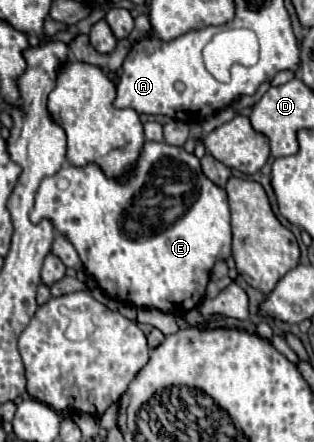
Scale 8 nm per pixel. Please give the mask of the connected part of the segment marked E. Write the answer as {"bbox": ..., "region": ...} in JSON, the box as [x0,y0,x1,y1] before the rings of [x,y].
{"bbox":[30,142,232,316],"region":[[[144,142],[136,164],[124,180],[108,178],[98,164],[64,164],[60,172],[44,178],[36,192],[36,206],[30,212],[30,220],[38,224],[44,218],[74,244],[90,278],[106,296],[122,304],[136,308],[150,306],[174,316],[186,314],[204,300],[212,266],[216,260],[230,256],[232,232],[226,192],[202,174],[200,160],[194,154],[164,142]]]}

